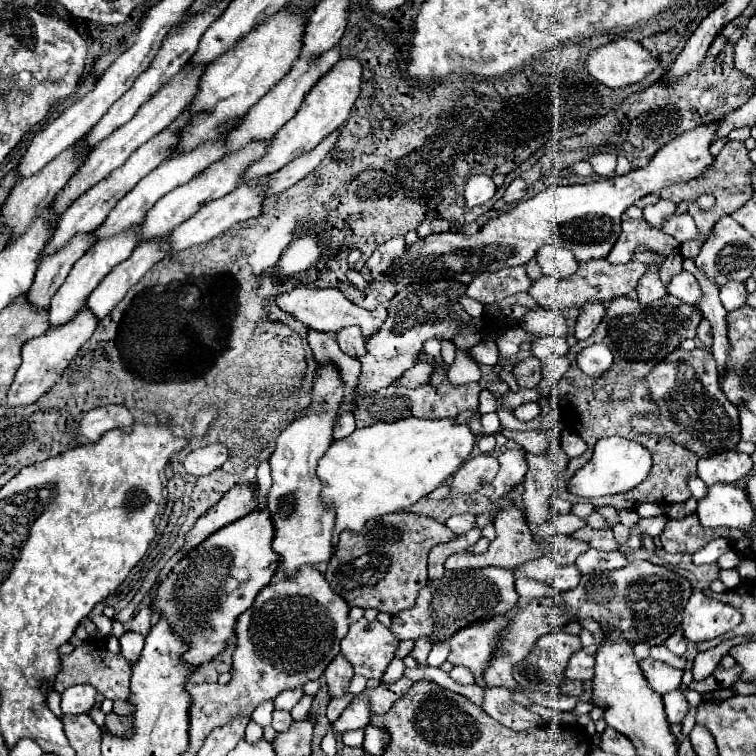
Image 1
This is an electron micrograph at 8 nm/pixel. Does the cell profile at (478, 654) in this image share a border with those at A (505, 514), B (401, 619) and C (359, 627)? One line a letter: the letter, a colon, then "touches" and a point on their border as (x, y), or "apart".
A: apart
B: touches (478, 623)
C: apart

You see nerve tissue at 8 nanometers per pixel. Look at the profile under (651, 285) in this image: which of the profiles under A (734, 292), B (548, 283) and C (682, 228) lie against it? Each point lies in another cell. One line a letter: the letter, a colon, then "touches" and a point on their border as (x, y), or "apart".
A: apart
B: touches (641, 276)
C: apart

